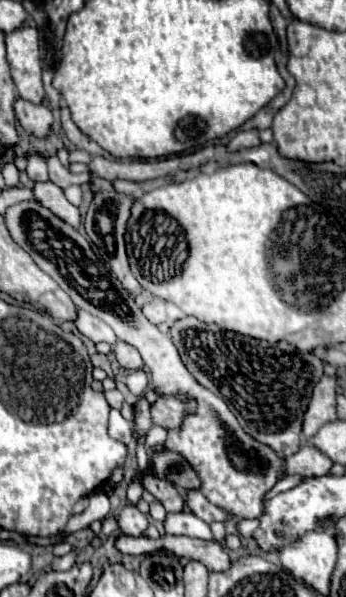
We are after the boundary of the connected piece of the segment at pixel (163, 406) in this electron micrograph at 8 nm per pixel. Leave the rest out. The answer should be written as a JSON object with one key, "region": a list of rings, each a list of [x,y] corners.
{"region":[[[159,397],[155,401],[155,405],[151,407],[153,413],[153,423],[161,425],[165,429],[179,429],[181,421],[183,421],[183,413],[185,411],[193,411],[195,403],[181,403],[175,397]]]}

